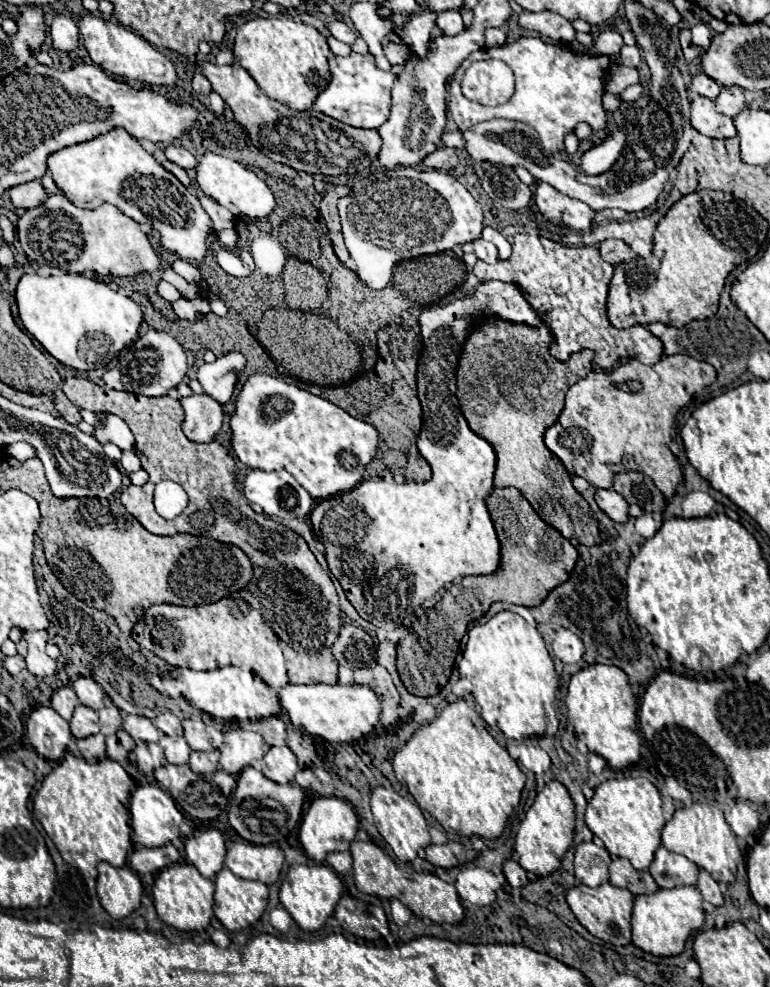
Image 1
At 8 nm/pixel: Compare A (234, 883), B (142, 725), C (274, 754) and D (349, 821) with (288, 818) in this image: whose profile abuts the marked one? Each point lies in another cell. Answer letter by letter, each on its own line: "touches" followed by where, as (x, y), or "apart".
A: apart
B: apart
C: touches (274, 780)
D: touches (300, 818)

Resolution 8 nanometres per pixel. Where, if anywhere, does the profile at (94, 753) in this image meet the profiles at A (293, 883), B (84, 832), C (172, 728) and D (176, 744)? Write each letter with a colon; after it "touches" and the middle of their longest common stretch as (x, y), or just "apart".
A: apart
B: touches (88, 760)
C: apart
D: apart

